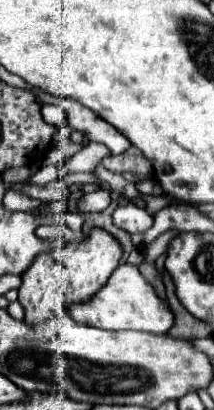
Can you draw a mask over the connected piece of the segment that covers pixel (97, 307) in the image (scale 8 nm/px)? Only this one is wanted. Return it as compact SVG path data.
M124 263L118 265L110 279L92 295L88 301L78 301L76 305L68 305L68 313L76 323L96 325L100 329L136 329L136 331L148 331L162 335L166 333L172 323L174 315L172 311L158 299L152 285L142 277L140 269L136 265Z

